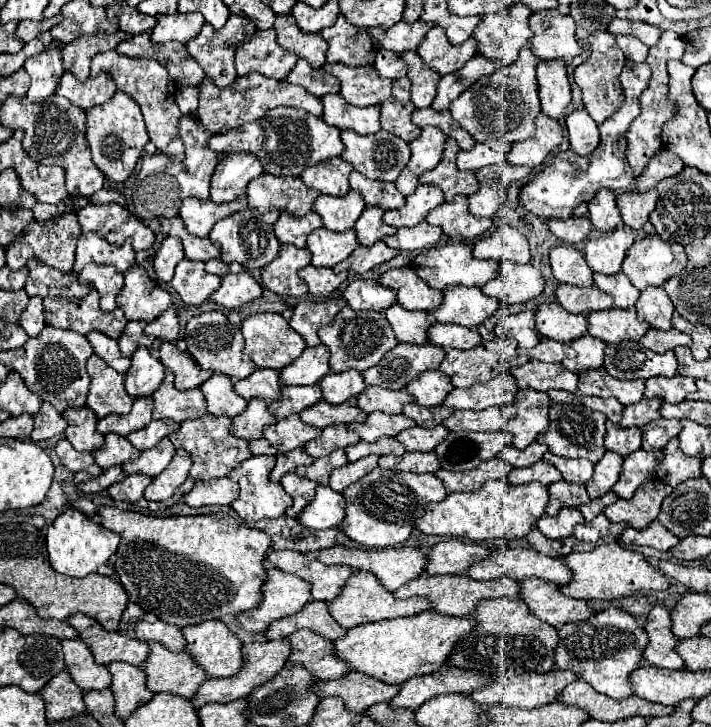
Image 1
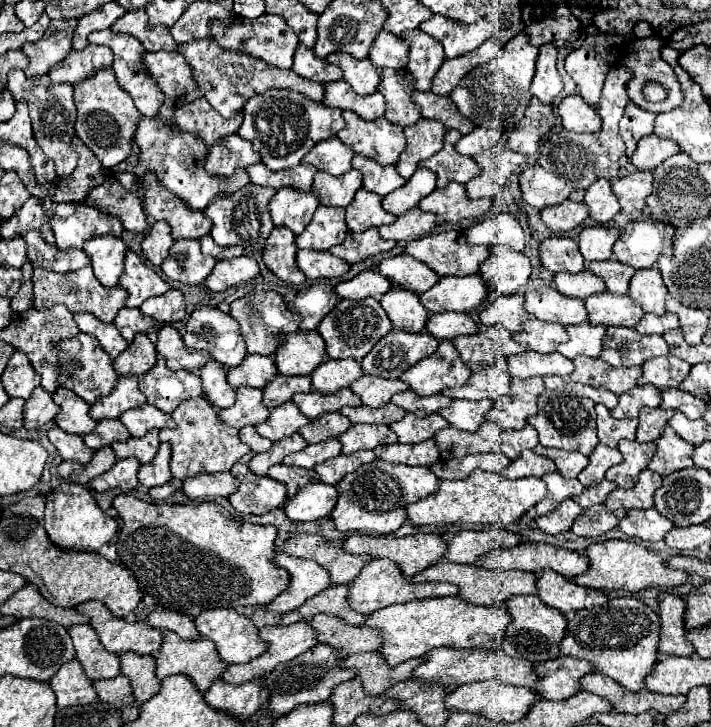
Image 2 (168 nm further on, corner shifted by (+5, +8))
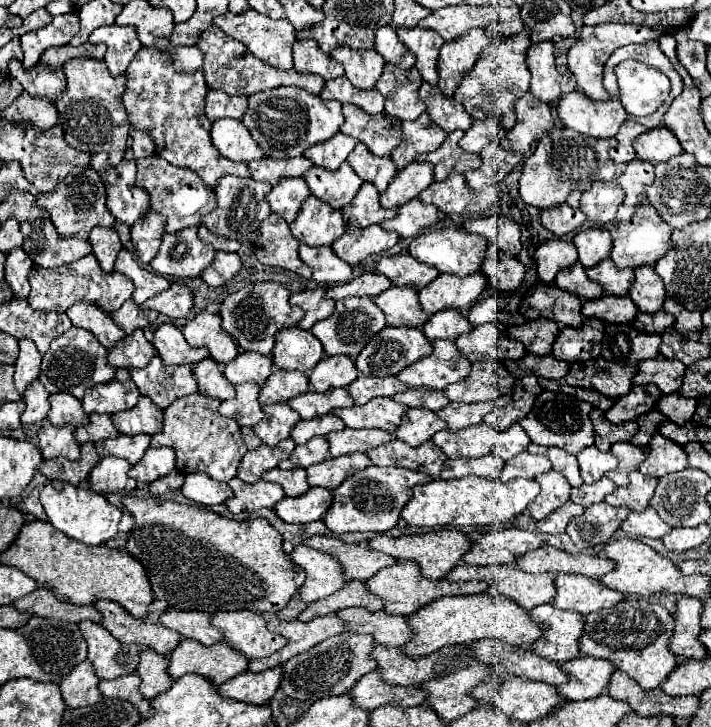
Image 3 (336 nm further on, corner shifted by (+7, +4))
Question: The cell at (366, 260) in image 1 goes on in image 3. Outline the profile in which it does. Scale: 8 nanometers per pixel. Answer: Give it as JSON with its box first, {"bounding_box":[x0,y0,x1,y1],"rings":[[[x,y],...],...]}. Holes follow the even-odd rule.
{"bounding_box":[331,224,399,266],"rings":[[[375,224],[365,230],[347,228],[345,234],[331,244],[331,248],[341,260],[355,266],[363,262],[367,256],[381,254],[383,250],[393,248],[397,242],[399,242],[397,232],[387,232],[379,224]]]}

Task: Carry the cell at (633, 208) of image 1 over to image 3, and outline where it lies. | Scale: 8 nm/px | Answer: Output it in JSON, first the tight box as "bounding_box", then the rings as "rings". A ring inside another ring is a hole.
{"bounding_box":[619,160,653,206],"rings":[[[633,160],[619,176],[619,186],[625,192],[625,206],[645,204],[645,186],[653,182],[653,166],[643,160]]]}

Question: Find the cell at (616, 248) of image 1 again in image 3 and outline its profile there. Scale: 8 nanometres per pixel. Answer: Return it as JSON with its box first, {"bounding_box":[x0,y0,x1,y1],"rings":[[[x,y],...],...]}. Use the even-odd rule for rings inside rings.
{"bounding_box":[573,228,611,268],"rings":[[[589,228],[583,232],[577,232],[577,236],[573,238],[573,244],[577,246],[579,252],[579,262],[585,268],[591,268],[593,264],[599,264],[601,260],[605,260],[611,252],[611,234],[605,228]]]}

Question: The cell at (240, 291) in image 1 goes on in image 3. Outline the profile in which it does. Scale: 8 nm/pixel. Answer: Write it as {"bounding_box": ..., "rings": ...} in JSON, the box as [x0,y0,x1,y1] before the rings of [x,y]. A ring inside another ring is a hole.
{"bounding_box":[201,252,241,288],"rings":[[[217,252],[213,264],[201,274],[201,278],[211,288],[217,288],[227,284],[239,270],[241,270],[241,260],[235,252]]]}

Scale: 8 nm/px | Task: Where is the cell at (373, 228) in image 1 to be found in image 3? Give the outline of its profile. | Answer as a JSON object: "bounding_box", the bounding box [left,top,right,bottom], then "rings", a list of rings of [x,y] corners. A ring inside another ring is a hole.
{"bounding_box":[341,182,397,228],"rings":[[[365,182],[361,186],[357,196],[351,200],[351,204],[347,204],[341,212],[343,212],[345,224],[353,226],[353,228],[367,228],[371,224],[379,224],[387,218],[397,216],[397,210],[385,210],[379,204],[377,188],[369,182]]]}

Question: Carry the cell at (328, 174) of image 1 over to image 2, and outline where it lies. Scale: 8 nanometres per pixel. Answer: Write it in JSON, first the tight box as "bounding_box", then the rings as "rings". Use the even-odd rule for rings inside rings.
{"bounding_box":[305,136,353,176],"rings":[[[337,136],[315,144],[311,152],[305,154],[305,162],[313,164],[317,170],[323,170],[333,176],[343,176],[345,172],[351,170],[351,158],[353,158],[353,148],[349,144],[343,144]]]}

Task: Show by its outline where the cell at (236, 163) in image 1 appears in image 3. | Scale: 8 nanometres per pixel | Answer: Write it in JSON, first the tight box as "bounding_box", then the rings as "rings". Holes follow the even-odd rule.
{"bounding_box":[211,118,263,162],"rings":[[[221,118],[211,128],[213,146],[233,162],[251,162],[261,160],[263,152],[253,142],[247,128],[233,118]]]}

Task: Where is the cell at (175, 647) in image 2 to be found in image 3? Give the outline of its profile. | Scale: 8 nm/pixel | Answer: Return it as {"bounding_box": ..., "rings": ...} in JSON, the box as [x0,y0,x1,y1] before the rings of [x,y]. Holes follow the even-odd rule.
{"bounding_box":[169,638,249,688],"rings":[[[181,638],[177,648],[169,654],[169,676],[181,678],[183,674],[199,674],[207,678],[215,688],[225,680],[247,670],[249,660],[235,652],[225,642],[213,646],[201,646],[197,640]]]}

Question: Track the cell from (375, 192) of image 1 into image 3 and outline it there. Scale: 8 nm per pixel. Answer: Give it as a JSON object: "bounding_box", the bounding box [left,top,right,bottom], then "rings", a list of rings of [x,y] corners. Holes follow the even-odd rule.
{"bounding_box":[347,144,397,192],"rings":[[[359,144],[347,158],[347,162],[351,164],[351,168],[365,180],[377,186],[379,192],[385,192],[389,182],[397,176],[397,168],[393,164],[391,158],[379,158],[379,156],[371,156],[371,152]]]}

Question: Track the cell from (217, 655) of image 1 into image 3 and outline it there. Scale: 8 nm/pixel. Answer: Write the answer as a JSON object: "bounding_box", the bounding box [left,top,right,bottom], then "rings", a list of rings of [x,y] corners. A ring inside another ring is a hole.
{"bounding_box":[211,612,287,658],"rings":[[[217,612],[211,624],[223,632],[223,640],[245,658],[267,658],[287,644],[279,634],[271,634],[259,612]]]}

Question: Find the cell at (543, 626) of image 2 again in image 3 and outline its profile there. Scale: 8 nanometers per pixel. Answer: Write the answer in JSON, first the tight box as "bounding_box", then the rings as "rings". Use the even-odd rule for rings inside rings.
{"bounding_box":[529,604,583,662],"rings":[[[541,604],[529,612],[531,620],[541,626],[541,636],[531,644],[531,652],[551,662],[567,662],[579,656],[579,636],[583,620],[577,612],[557,610],[551,604]]]}

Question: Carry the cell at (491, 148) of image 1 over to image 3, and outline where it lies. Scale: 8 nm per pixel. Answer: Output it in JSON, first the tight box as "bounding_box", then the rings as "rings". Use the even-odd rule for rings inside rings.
{"bounding_box":[459,120,505,154],"rings":[[[475,120],[473,126],[465,132],[465,136],[459,140],[459,146],[465,152],[479,154],[487,144],[501,140],[503,136],[505,136],[505,130],[497,120]]]}

